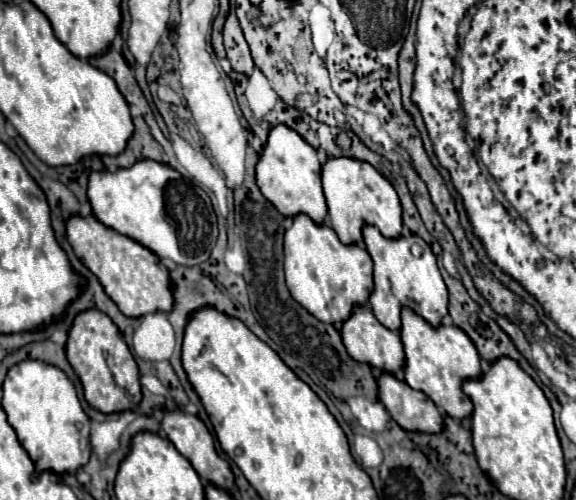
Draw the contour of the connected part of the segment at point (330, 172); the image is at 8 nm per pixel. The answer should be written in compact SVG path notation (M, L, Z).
M328 157L322 165L322 185L328 203L330 225L344 243L362 243L362 227L376 225L384 237L398 237L402 231L402 209L390 181L366 161L352 157Z

